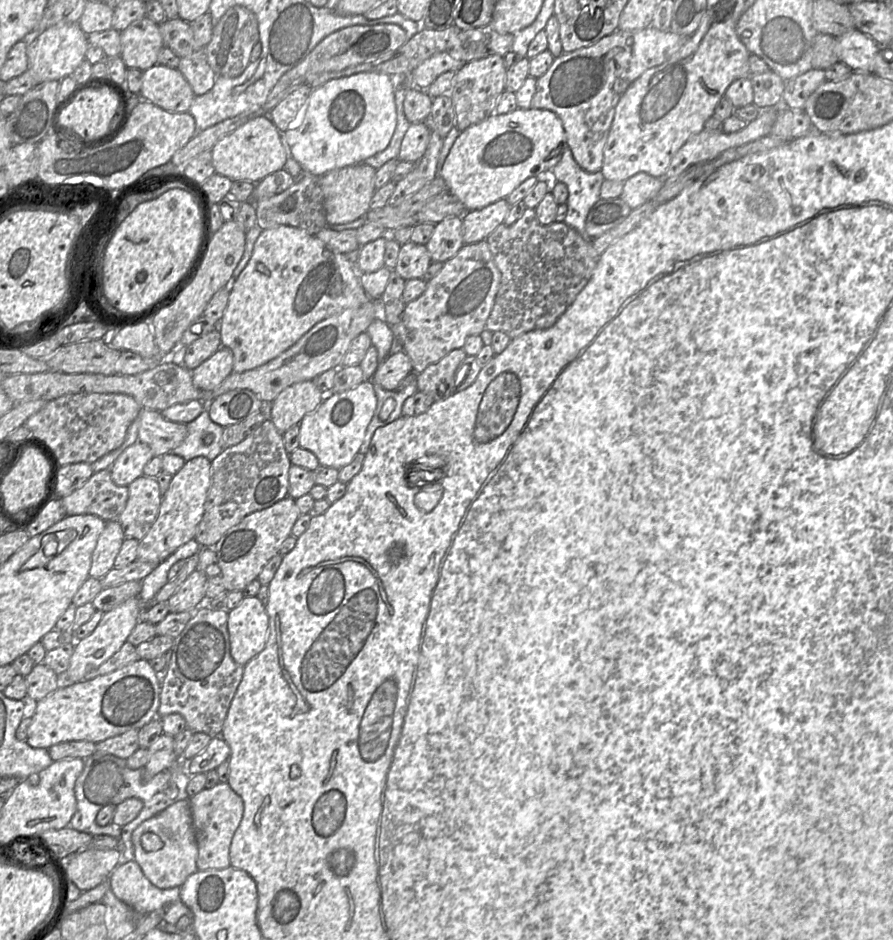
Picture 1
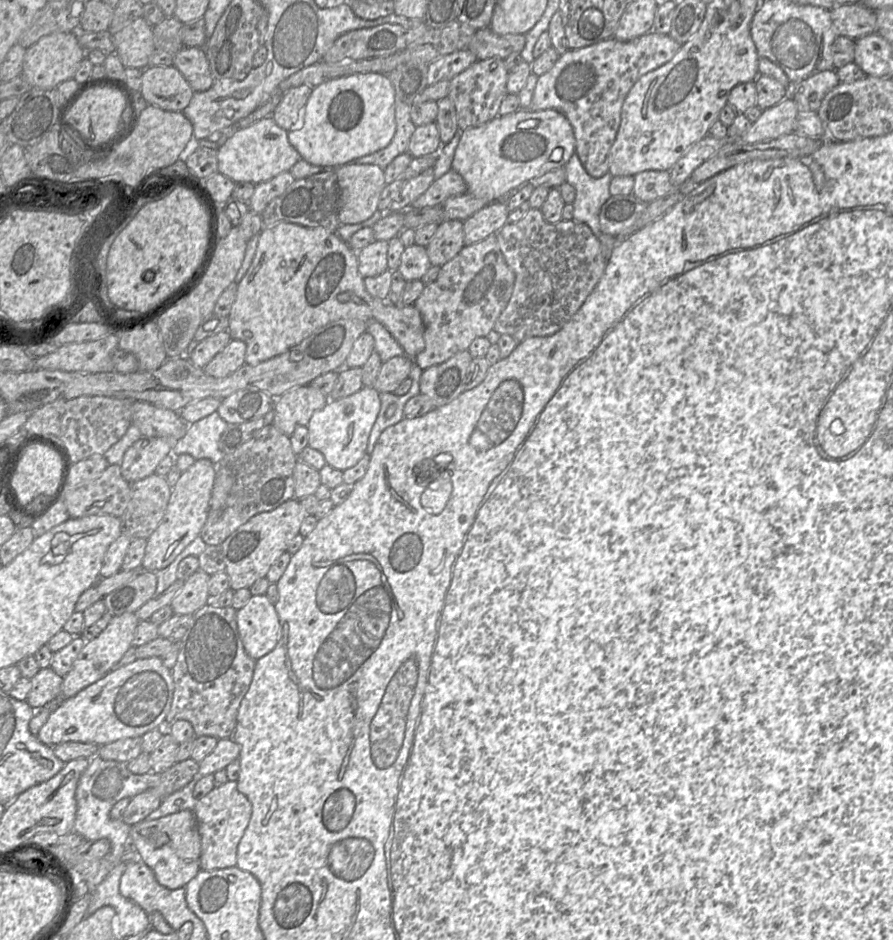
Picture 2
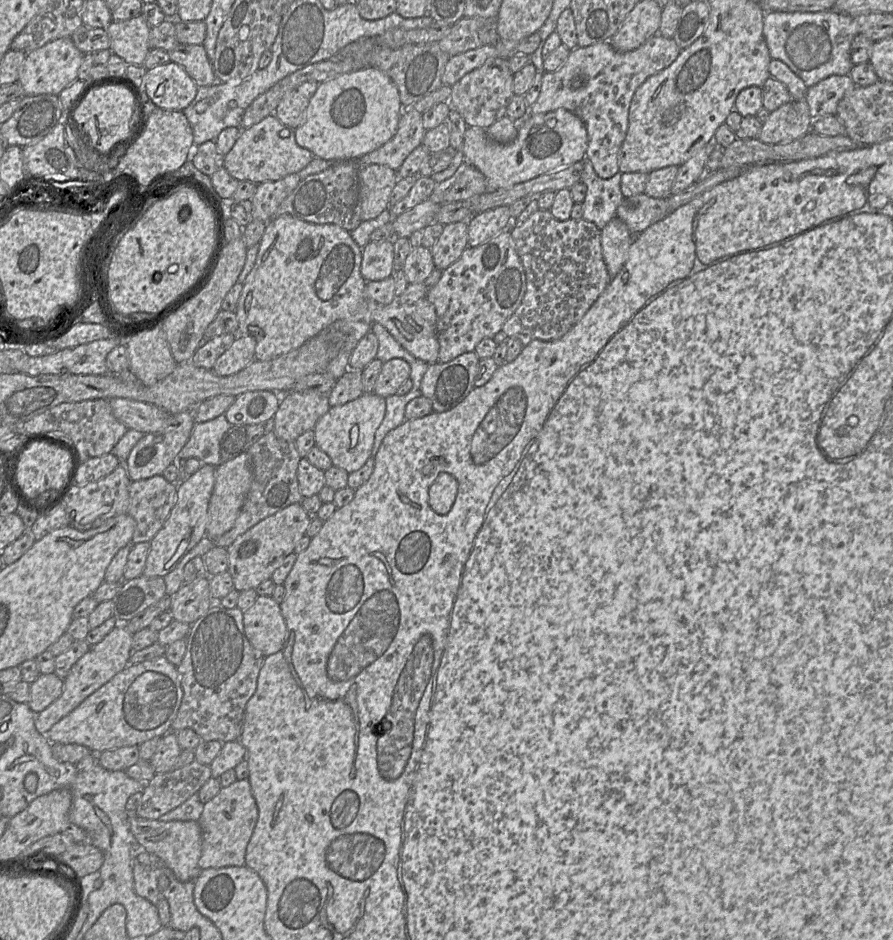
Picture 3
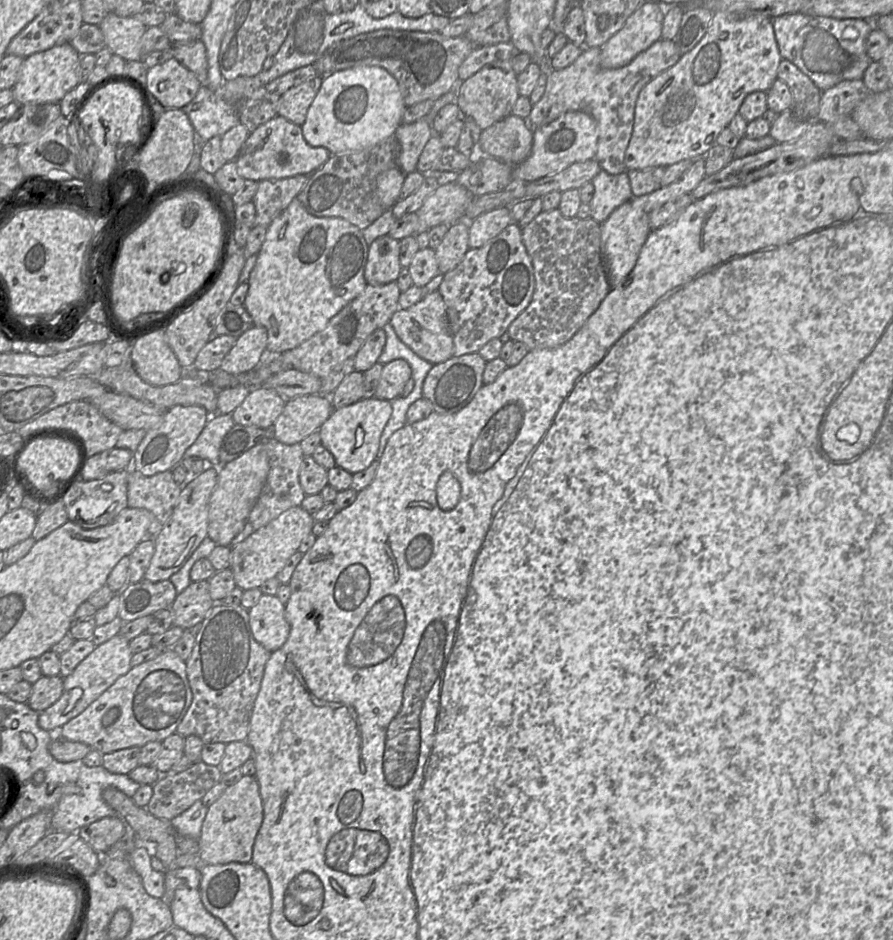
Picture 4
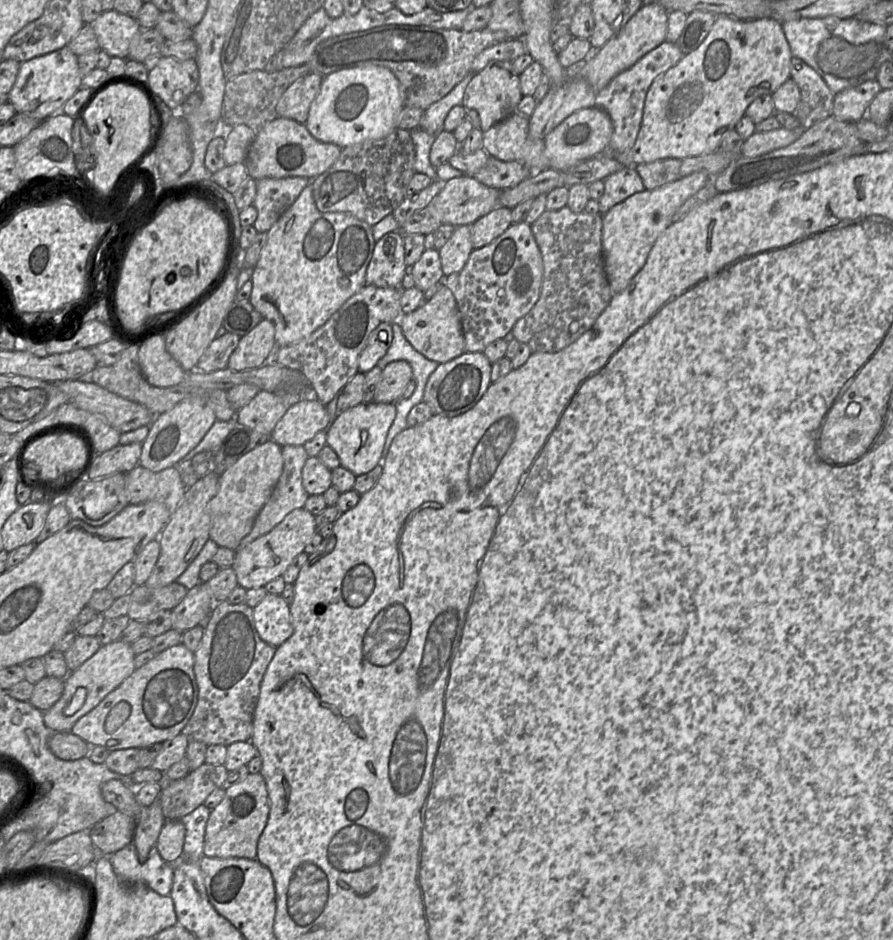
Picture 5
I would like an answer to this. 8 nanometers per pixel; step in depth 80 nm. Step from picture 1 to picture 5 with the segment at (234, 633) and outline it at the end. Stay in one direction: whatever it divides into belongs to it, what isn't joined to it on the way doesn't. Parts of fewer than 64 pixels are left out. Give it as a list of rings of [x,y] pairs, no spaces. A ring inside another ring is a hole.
[[[267,593],[253,608],[253,618],[260,638],[278,648],[293,634],[291,608],[281,595]]]

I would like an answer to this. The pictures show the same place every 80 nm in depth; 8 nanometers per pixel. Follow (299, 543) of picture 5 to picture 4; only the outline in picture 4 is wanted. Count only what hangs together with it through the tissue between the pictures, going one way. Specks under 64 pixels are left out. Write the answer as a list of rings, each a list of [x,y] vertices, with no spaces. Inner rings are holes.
[[[301,506],[291,507],[242,542],[231,547],[231,565],[236,586],[246,591],[259,588],[277,576],[288,559],[298,551],[302,540],[312,531],[315,521]]]

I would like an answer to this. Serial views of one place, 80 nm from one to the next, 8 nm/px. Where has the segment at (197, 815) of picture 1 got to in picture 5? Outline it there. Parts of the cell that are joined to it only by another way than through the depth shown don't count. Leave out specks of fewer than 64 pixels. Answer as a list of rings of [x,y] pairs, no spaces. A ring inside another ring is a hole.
[[[249,774],[242,782],[228,789],[222,801],[210,812],[204,837],[204,855],[210,858],[247,858],[256,859],[257,844],[269,816],[269,800],[266,783],[263,776]]]

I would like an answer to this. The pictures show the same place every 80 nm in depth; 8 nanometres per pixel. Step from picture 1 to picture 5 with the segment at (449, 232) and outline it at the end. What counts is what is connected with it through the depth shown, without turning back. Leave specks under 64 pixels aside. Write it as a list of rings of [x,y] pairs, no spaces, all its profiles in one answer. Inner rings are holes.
[[[457,226],[450,239],[438,250],[443,274],[447,277],[460,271],[465,266],[473,249],[471,226]]]

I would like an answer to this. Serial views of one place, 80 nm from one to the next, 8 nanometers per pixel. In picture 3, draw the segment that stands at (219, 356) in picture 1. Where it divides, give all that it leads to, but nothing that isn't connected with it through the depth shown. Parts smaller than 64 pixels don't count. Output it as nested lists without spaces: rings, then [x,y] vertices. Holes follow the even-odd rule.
[[[251,336],[235,337],[231,347],[215,361],[212,371],[220,376],[236,374],[255,360],[255,346]]]

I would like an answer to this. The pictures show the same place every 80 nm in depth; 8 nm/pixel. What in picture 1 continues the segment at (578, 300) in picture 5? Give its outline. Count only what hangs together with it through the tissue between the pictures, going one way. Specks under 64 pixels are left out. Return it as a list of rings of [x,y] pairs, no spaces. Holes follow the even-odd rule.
[[[528,207],[520,219],[512,225],[499,225],[486,241],[501,273],[501,283],[486,321],[486,329],[492,333],[502,331],[511,339],[527,332],[552,327],[588,284],[600,257],[587,236],[581,235],[564,222],[542,225],[537,219],[535,209]]]

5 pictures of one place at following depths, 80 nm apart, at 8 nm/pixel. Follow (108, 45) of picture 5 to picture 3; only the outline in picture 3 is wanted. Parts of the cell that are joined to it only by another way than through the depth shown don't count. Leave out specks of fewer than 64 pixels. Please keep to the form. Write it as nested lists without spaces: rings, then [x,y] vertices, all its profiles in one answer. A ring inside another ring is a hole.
[[[141,15],[130,20],[111,21],[106,28],[110,51],[126,64],[143,65],[151,50],[150,30]]]

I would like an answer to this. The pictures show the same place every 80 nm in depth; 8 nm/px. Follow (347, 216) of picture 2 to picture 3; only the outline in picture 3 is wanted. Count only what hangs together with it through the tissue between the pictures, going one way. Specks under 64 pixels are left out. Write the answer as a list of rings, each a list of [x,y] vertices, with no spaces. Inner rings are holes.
[[[381,164],[363,165],[358,173],[359,194],[356,214],[362,222],[378,217],[389,208],[389,198],[397,184],[397,172]]]

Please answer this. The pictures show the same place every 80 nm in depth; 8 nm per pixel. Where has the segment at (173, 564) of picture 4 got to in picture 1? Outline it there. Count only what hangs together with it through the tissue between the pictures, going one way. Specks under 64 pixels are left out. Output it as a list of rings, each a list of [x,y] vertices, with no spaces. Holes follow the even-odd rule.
[[[203,456],[185,462],[173,475],[163,495],[158,516],[148,533],[139,541],[137,559],[160,564],[181,545],[194,539],[197,526],[204,513],[204,503],[211,483],[211,461]]]

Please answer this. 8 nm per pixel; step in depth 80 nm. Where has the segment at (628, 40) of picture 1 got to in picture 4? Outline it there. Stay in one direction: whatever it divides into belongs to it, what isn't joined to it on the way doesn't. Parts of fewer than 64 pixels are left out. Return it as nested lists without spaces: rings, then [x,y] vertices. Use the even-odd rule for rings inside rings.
[[[663,38],[620,68],[602,68],[600,54],[599,47],[583,48],[571,65],[548,73],[544,94],[532,106],[527,121],[534,129],[551,123],[569,111],[588,114],[596,121],[598,129],[598,145],[594,159],[602,170],[616,175],[627,170],[625,152],[633,131],[635,105],[640,91],[660,73],[675,65],[682,54],[673,40]]]

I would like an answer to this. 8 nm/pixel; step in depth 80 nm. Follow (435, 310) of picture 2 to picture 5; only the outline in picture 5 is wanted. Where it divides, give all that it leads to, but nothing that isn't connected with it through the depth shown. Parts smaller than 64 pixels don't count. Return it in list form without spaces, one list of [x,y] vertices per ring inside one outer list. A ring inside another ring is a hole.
[[[512,223],[508,229],[490,244],[473,249],[465,266],[446,277],[445,285],[453,293],[465,340],[466,352],[483,352],[497,339],[511,332],[514,324],[526,315],[540,297],[543,281],[543,259],[531,230],[531,225]]]

